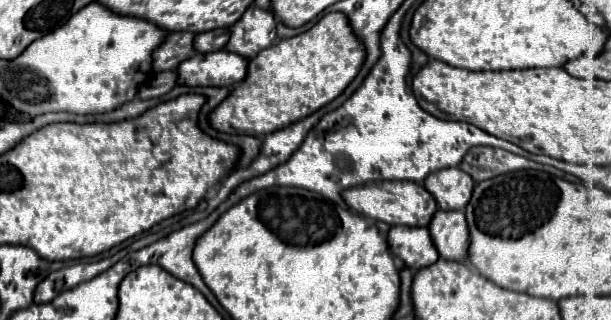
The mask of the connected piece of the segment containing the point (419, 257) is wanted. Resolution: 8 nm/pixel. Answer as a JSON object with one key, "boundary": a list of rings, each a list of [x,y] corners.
{"boundary":[[[392,227],[388,243],[394,255],[398,255],[410,269],[430,267],[430,263],[440,259],[426,227]]]}

